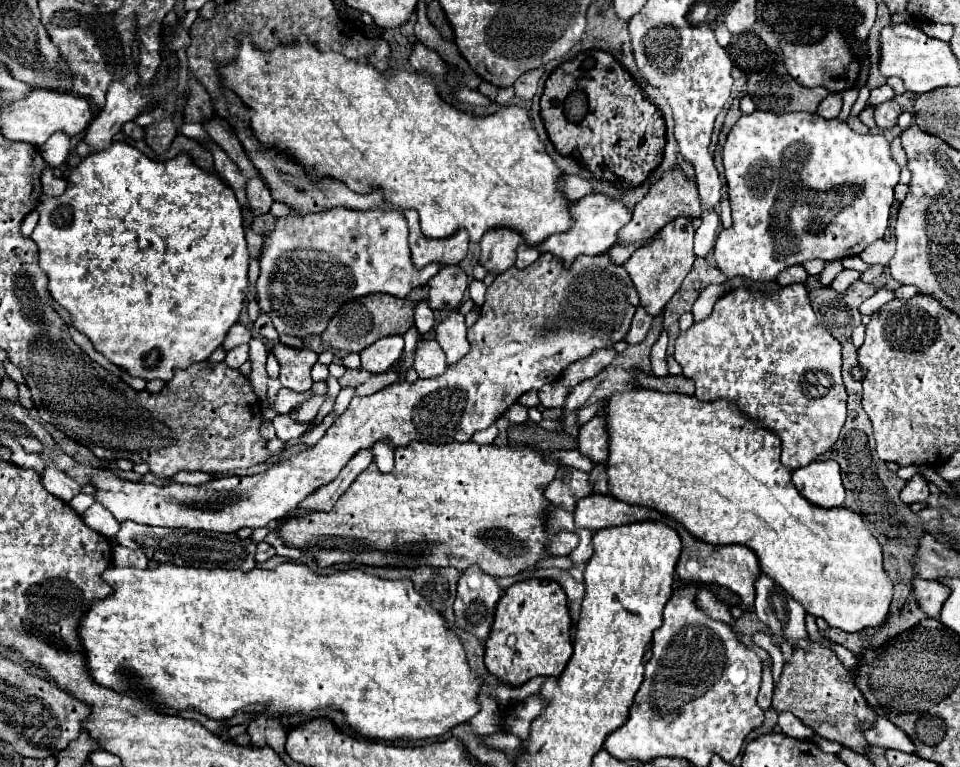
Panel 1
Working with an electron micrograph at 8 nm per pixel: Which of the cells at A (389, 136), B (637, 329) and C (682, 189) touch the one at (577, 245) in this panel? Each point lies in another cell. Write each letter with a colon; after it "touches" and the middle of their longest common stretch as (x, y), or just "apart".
A: touches (563, 231)
B: apart
C: touches (623, 227)

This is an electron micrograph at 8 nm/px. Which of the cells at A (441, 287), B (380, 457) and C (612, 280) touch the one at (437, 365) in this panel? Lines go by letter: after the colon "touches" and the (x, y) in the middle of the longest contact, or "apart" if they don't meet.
A: apart
B: apart
C: touches (434, 376)

